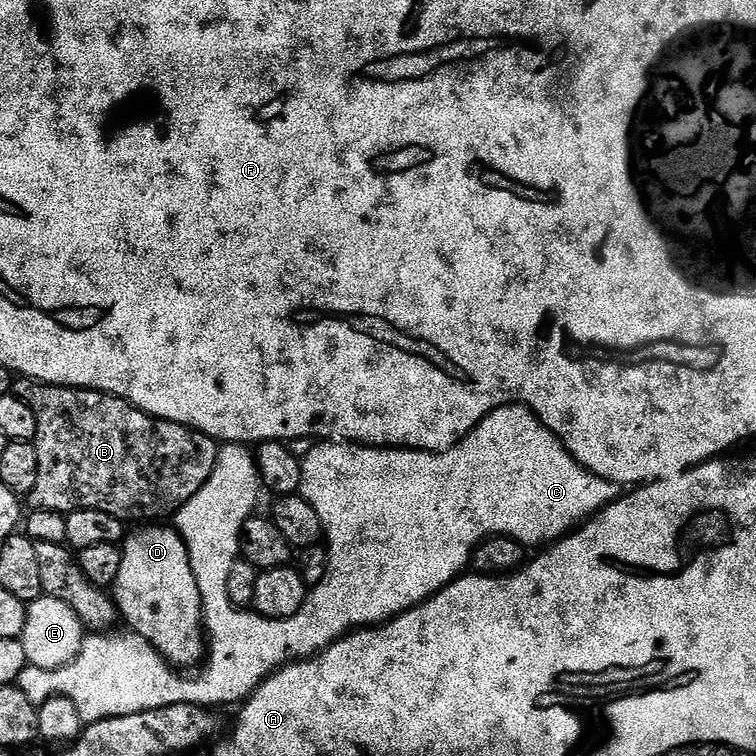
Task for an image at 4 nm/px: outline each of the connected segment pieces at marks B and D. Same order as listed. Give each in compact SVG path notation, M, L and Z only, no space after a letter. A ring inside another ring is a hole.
M20 378L15 381L15 391L34 410L34 418L38 418L38 434L35 438L38 450L38 482L34 490L27 496L27 503L32 503L35 510L50 510L51 512L77 512L78 510L102 510L102 514L114 514L114 518L125 522L131 520L144 520L140 522L164 522L167 518L175 517L176 513L206 486L210 474L214 474L216 465L217 441L211 440L206 434L202 434L193 428L187 428L181 424L175 424L169 420L158 420L155 416L147 416L141 408L136 408L130 402L126 402L117 396L110 396L107 392L91 392L88 388L63 388L57 384L41 384L39 380Z
M172 526L141 528L144 529L133 536L131 533L122 544L122 567L114 585L119 615L131 631L146 638L173 668L195 669L206 656L206 629L200 587L194 582L184 540Z

